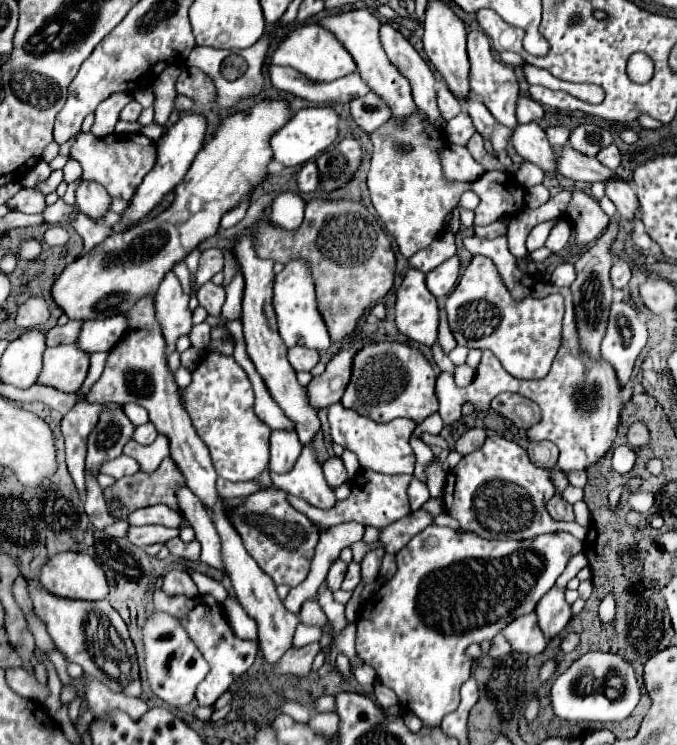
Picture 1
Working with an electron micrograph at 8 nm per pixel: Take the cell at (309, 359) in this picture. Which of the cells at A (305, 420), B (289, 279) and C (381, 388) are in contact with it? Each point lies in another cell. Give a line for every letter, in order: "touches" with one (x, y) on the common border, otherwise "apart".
A: touches (290, 362)
B: touches (304, 346)
C: apart

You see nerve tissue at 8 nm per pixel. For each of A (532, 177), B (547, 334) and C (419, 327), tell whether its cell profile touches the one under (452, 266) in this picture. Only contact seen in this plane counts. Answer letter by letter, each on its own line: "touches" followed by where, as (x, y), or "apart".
A: apart
B: touches (451, 290)
C: touches (428, 288)

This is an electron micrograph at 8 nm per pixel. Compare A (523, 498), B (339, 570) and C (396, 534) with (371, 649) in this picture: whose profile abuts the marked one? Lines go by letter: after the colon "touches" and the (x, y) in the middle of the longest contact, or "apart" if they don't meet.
A: touches (522, 539)
B: apart
C: touches (412, 538)

